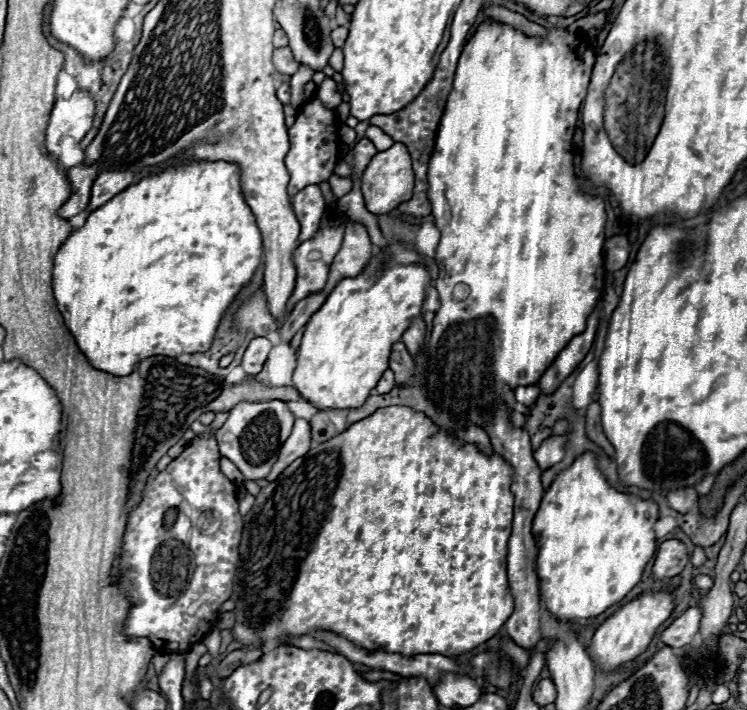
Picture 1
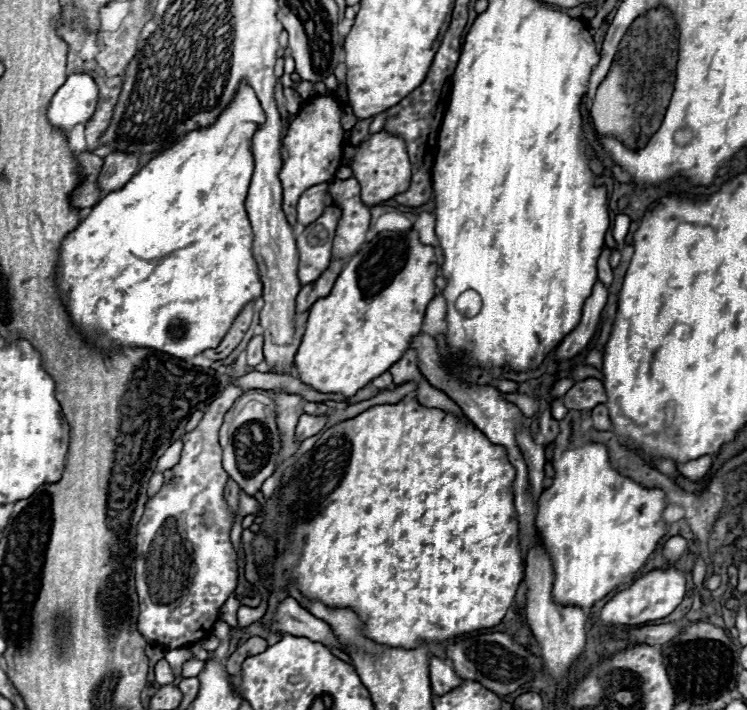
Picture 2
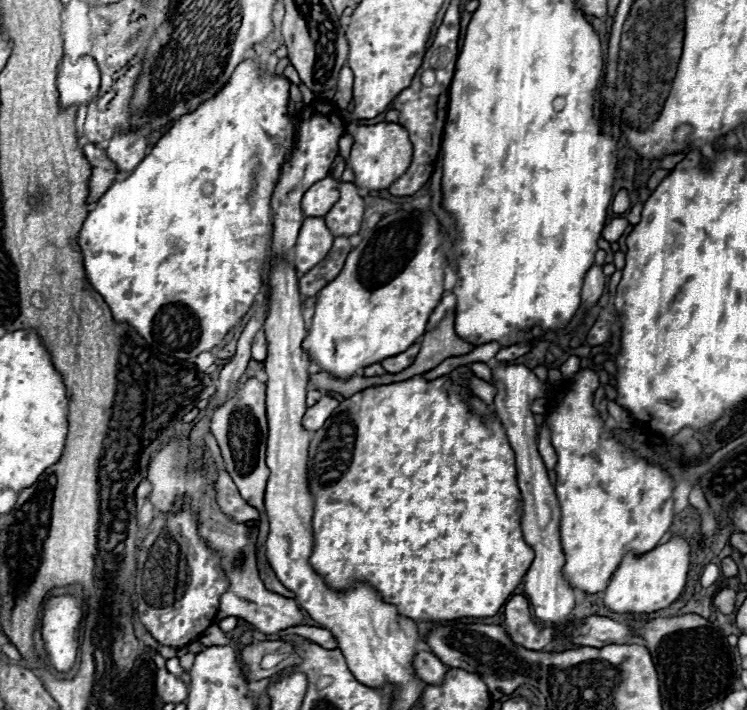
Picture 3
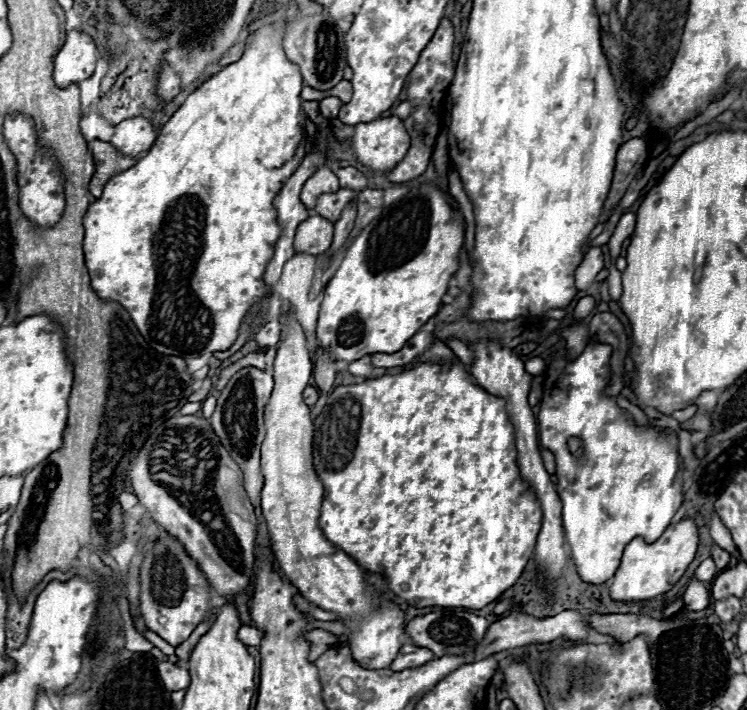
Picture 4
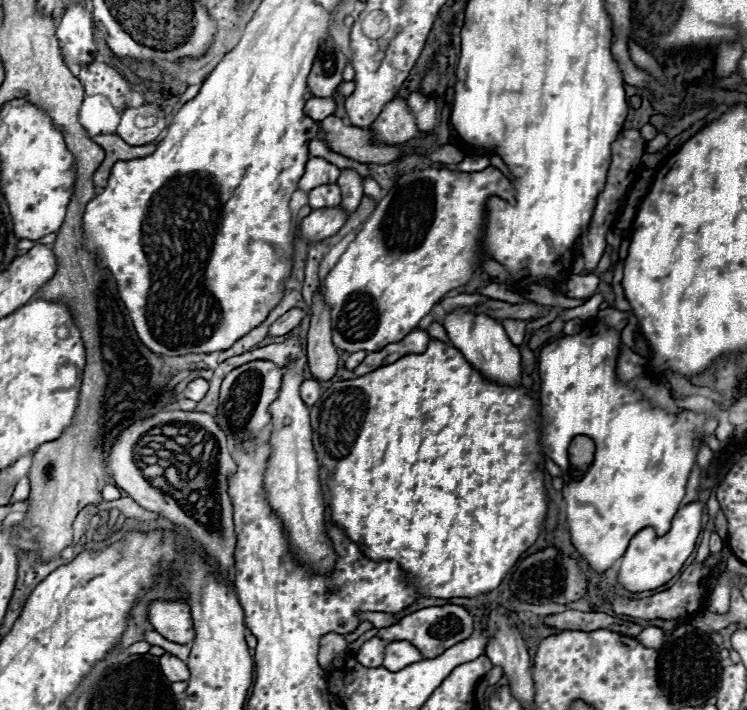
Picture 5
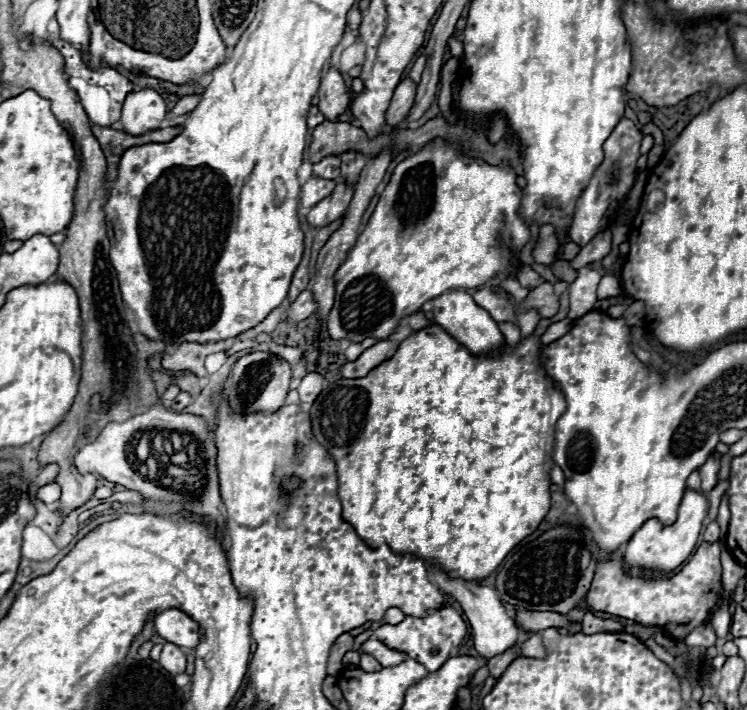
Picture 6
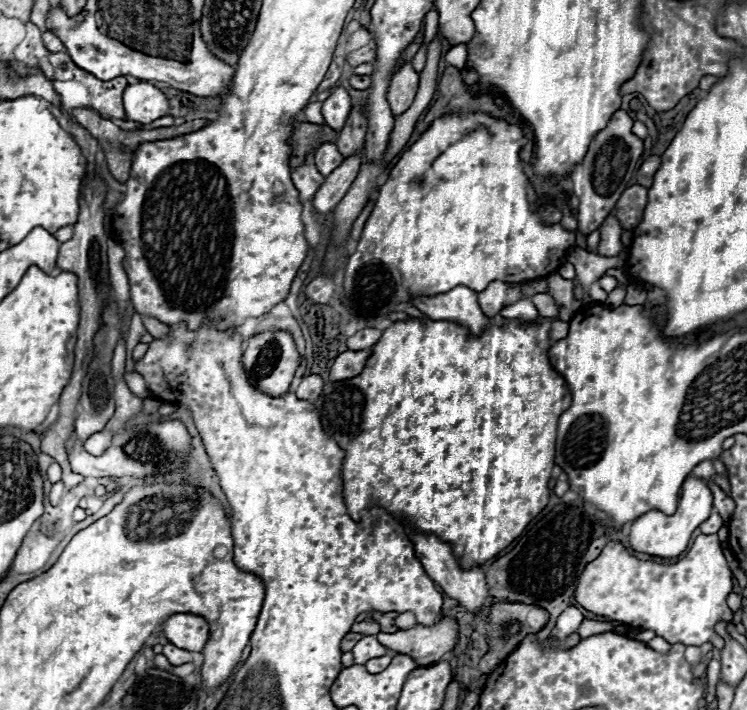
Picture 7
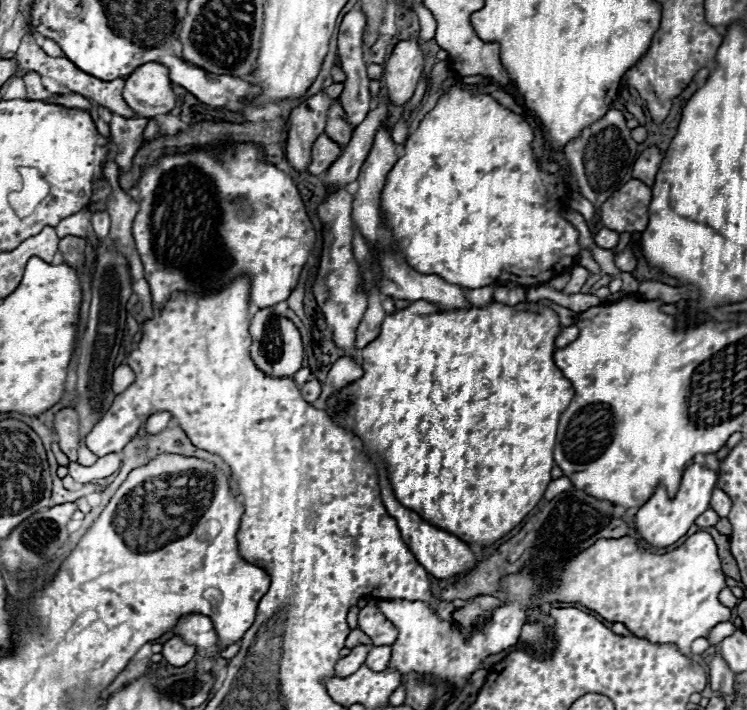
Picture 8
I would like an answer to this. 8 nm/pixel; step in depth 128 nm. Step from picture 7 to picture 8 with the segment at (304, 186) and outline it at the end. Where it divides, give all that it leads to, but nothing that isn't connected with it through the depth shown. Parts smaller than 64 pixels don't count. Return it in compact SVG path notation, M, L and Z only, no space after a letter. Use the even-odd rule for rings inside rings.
M318 92L292 110L288 120L286 158L296 172L308 172L310 150L314 140L324 132L326 110L330 108L330 104L332 100L324 92Z

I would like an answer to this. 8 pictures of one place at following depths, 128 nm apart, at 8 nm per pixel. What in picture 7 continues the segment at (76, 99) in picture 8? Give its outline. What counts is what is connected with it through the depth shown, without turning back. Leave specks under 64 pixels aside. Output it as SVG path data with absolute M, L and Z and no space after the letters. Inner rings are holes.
M74 108L72 114L74 114L74 118L98 140L98 144L102 146L102 150L104 150L104 154L106 154L108 170L110 170L110 174L112 174L118 182L126 182L126 180L128 180L130 158L132 158L132 152L136 150L138 144L142 144L142 142L154 142L154 140L168 140L168 138L172 138L172 136L182 136L182 134L200 130L200 128L206 124L206 120L192 120L192 122L184 122L184 124L180 124L180 126L168 126L168 128L154 128L154 130L122 130L122 128L118 128L116 124L112 124L110 120L104 120L100 114L96 114L94 110L88 110L88 108Z

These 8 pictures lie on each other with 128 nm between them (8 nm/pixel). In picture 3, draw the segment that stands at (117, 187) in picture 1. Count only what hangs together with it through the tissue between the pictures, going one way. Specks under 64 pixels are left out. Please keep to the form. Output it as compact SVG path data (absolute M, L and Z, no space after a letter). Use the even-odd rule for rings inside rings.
M134 132L114 136L110 140L110 146L106 148L106 154L114 162L118 174L132 172L142 162L144 152L146 152L146 138Z

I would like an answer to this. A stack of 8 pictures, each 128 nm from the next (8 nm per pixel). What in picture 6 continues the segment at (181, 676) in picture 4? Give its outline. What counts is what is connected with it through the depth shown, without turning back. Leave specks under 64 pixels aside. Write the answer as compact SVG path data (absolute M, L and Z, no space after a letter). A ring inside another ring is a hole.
M170 642L164 644L164 650L162 650L158 662L160 662L160 666L162 666L168 674L172 674L172 676L186 672L186 656L180 652L178 646L174 646L174 644L170 644Z

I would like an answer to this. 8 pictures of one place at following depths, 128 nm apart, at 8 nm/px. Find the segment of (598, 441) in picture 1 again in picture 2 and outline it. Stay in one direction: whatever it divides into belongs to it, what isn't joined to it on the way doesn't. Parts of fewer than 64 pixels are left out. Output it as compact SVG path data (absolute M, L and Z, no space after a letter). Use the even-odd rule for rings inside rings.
M598 404L592 408L592 422L594 422L594 428L596 430L612 430L612 422L608 418L608 410L604 404Z

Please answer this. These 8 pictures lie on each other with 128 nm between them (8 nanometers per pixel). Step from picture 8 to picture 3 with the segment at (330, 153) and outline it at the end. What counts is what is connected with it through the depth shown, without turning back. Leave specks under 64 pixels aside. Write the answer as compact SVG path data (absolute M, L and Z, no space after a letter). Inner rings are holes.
M326 176L324 180L316 182L302 198L302 212L306 218L326 216L332 204L338 200L338 180Z

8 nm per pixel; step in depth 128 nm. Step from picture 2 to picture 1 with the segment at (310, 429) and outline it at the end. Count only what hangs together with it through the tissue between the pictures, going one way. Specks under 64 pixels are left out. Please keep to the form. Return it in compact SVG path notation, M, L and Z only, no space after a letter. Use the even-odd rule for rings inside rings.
M296 420L294 422L294 428L292 428L292 434L288 436L288 440L282 444L280 448L280 454L278 454L278 460L274 462L270 474L266 476L268 482L276 480L278 474L288 468L288 464L292 464L292 460L304 456L308 450L310 450L310 444L312 444L312 430L310 430L310 422L306 420Z

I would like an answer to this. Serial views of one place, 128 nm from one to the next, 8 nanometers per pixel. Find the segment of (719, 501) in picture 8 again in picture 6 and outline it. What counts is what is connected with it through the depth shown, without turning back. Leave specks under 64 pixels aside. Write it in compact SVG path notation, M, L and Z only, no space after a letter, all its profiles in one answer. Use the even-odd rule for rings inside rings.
M718 452L710 454L710 458L698 468L698 472L700 472L700 476L702 476L702 490L704 490L704 492L710 492L710 490L716 486L718 468L720 468L720 454L718 454Z

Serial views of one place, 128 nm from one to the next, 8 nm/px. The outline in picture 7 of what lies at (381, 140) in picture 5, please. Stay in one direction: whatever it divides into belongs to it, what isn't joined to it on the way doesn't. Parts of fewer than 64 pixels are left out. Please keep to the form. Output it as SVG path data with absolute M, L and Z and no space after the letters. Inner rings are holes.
M402 64L392 80L390 80L390 88L388 88L388 102L390 102L390 108L392 108L392 114L400 114L404 110L410 108L414 96L416 96L416 90L418 90L418 72L412 68L412 64Z

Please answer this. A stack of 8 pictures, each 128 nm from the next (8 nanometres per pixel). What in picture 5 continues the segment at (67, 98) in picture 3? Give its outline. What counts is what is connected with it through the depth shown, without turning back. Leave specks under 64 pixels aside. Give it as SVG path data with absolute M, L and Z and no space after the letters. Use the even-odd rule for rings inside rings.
M68 4L64 18L56 30L62 42L62 56L66 66L86 66L96 60L96 46L92 36L90 12L78 4Z

